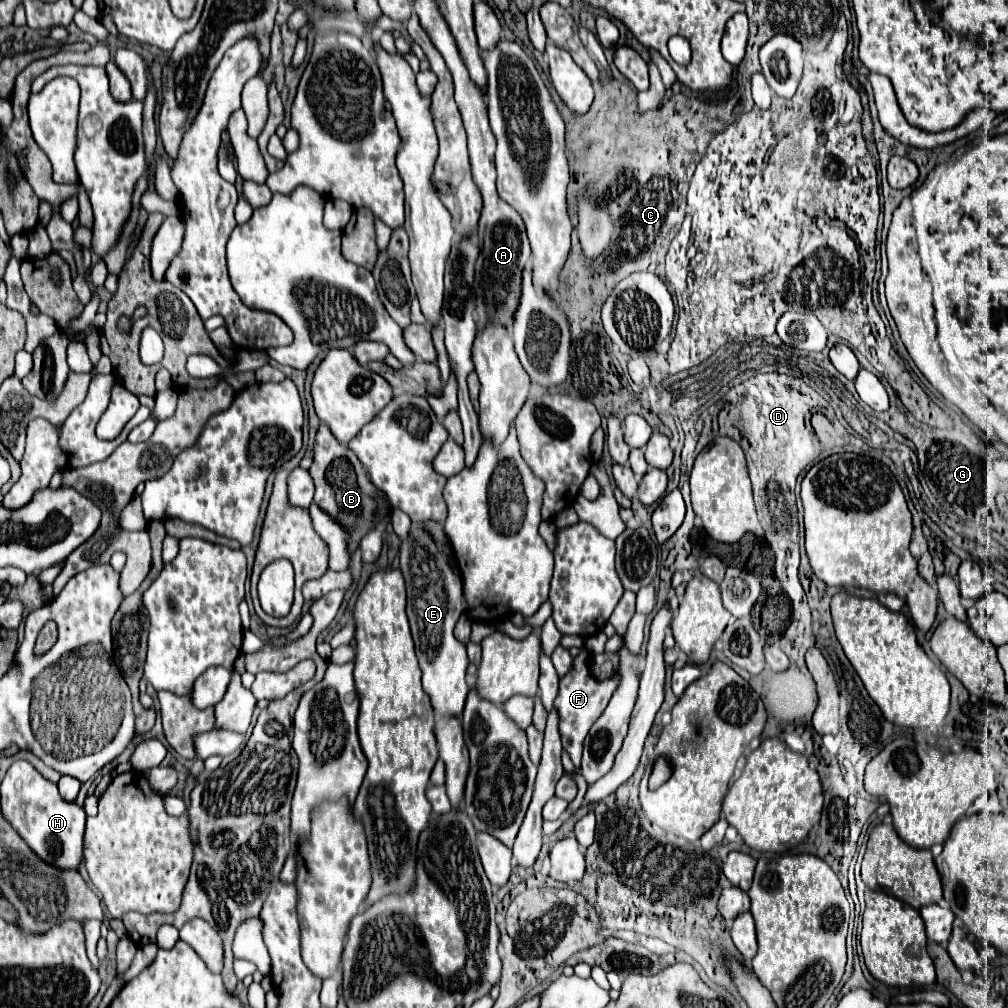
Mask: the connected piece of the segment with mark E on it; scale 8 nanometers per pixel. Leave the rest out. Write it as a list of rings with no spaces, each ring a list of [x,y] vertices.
[[[412,522],[408,536],[400,542],[400,570],[406,580],[406,614],[422,668],[422,686],[430,694],[436,716],[460,716],[470,690],[466,684],[468,656],[466,646],[454,638],[452,630],[464,612],[464,598],[462,580],[450,562],[448,544],[436,542],[420,522]]]

